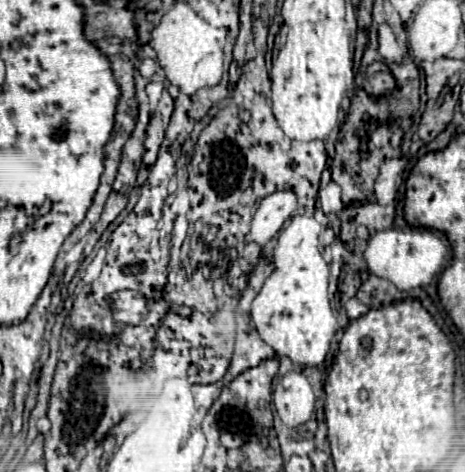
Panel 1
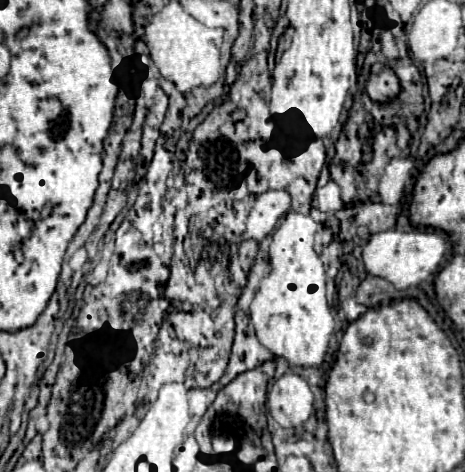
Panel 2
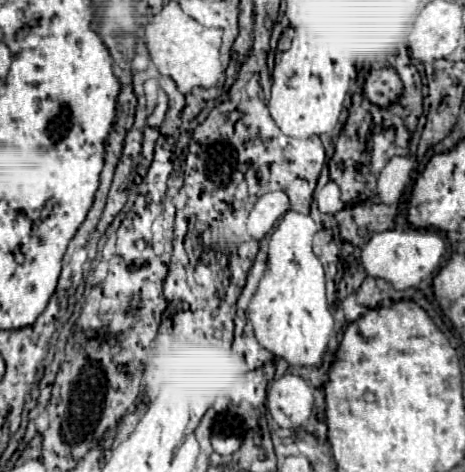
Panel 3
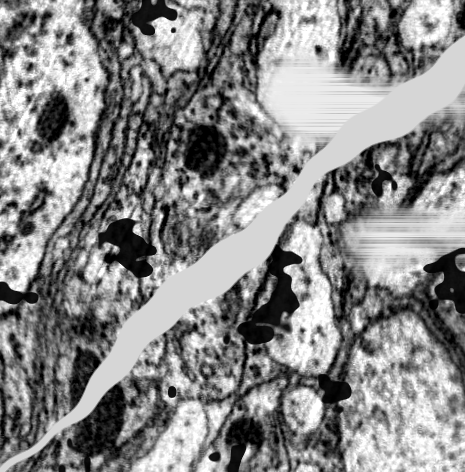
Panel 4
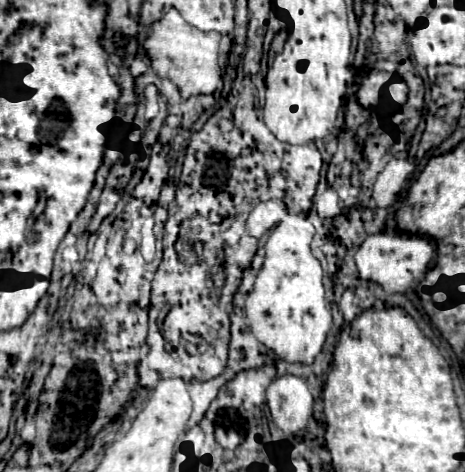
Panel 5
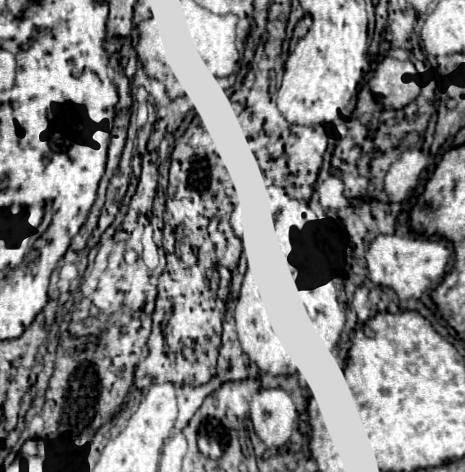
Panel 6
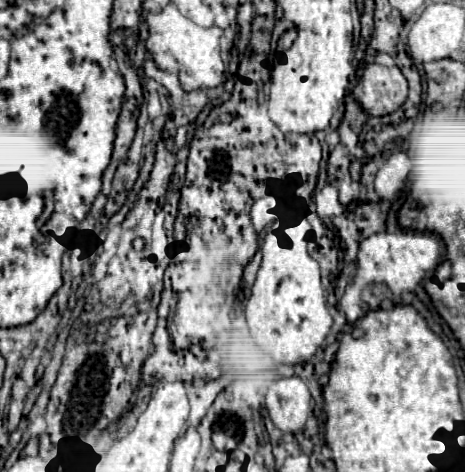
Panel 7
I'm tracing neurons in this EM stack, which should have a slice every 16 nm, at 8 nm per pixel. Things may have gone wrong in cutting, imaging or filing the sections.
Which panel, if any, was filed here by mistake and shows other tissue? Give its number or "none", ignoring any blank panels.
none

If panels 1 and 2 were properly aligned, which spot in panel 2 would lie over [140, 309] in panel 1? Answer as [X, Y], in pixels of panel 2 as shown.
[145, 307]

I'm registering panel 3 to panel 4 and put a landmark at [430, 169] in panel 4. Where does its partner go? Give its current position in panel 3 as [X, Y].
[429, 149]

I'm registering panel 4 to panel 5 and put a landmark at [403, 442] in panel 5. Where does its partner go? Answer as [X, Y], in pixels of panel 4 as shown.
[415, 459]

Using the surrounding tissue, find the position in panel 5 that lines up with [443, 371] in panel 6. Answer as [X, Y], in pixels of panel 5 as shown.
[428, 380]

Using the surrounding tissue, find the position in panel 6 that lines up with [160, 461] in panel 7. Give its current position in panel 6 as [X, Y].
[150, 460]

